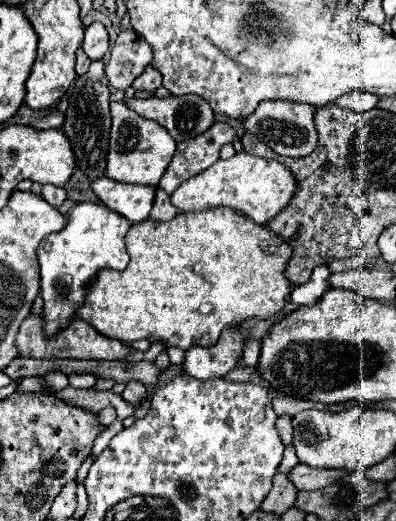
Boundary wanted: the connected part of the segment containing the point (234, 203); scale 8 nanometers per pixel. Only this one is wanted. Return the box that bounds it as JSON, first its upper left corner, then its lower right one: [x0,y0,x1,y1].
[172,150,296,224]

